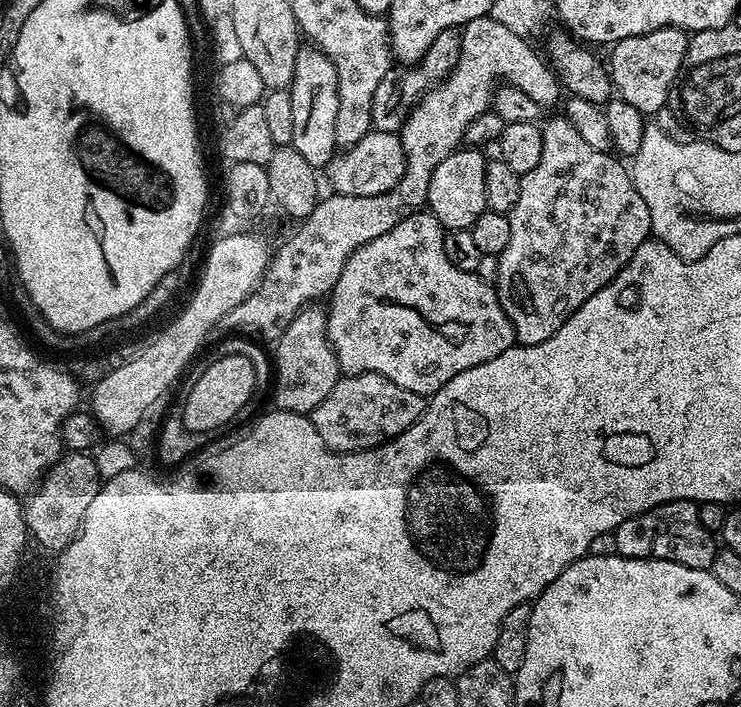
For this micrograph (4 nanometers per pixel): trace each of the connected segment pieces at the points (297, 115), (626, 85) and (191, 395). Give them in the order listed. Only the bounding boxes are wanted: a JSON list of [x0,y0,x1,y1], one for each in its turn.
[[290,46,338,169],[606,28,690,114],[184,352,256,434]]

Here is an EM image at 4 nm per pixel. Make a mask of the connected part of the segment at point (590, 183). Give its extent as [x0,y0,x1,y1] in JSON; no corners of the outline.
[495,114,652,344]

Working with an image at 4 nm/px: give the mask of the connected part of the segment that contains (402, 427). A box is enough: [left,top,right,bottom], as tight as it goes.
[310,372,425,452]

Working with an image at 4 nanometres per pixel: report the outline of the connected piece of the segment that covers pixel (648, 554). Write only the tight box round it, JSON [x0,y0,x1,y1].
[614,500,718,569]

